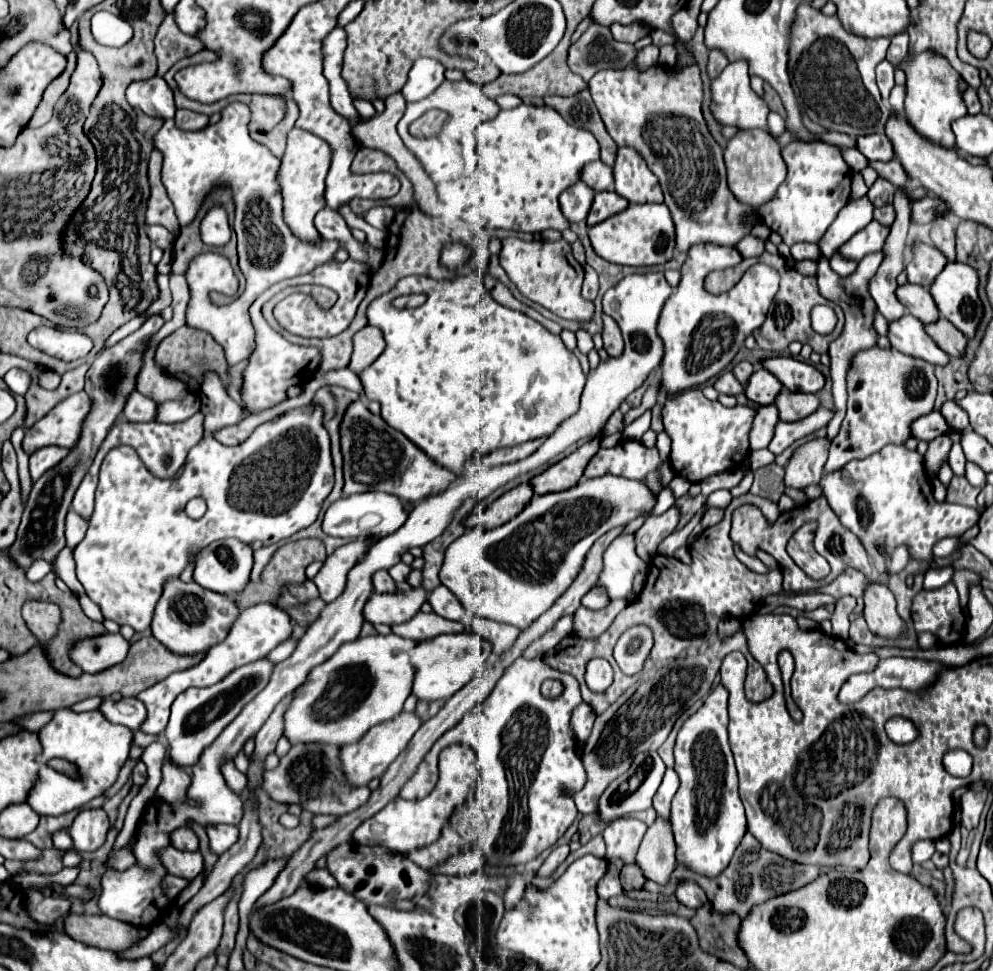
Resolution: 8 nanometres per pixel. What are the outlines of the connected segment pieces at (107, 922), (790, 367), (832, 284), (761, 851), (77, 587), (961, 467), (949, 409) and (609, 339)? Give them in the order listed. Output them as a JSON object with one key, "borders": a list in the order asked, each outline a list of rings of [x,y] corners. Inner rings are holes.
{"borders":[[[[69,914],[63,922],[63,928],[73,940],[113,952],[125,950],[139,940],[137,930],[131,924],[113,920],[109,916]]],[[[791,356],[765,358],[761,360],[761,366],[793,392],[819,392],[825,384],[823,374],[815,366]]],[[[873,252],[873,254],[867,254],[853,276],[849,278],[839,278],[835,276],[835,272],[829,268],[829,262],[825,256],[821,256],[817,260],[817,280],[819,280],[819,290],[821,294],[839,304],[845,312],[845,326],[843,326],[843,332],[837,340],[833,340],[829,344],[829,358],[831,358],[831,394],[833,394],[833,418],[829,420],[829,428],[827,428],[827,438],[835,438],[837,432],[839,432],[839,426],[841,426],[841,420],[845,416],[845,402],[847,402],[847,382],[845,382],[845,372],[847,372],[847,364],[851,364],[851,356],[859,350],[865,350],[865,348],[871,348],[875,346],[875,338],[877,338],[877,332],[873,330],[873,312],[875,312],[875,302],[871,300],[869,292],[867,292],[867,280],[873,276],[875,268],[879,268],[879,260],[883,260],[883,254],[881,252]]],[[[745,832],[741,844],[737,846],[729,866],[717,874],[715,878],[707,878],[707,876],[701,876],[689,868],[685,868],[683,864],[679,864],[675,868],[675,874],[671,874],[671,886],[669,888],[659,888],[657,884],[651,884],[647,882],[645,886],[649,890],[659,890],[661,894],[665,896],[671,896],[675,892],[675,886],[677,886],[677,878],[691,878],[695,882],[699,882],[699,886],[705,890],[707,898],[711,900],[713,908],[717,912],[737,912],[741,918],[749,912],[751,906],[755,904],[761,904],[769,898],[775,898],[775,896],[781,896],[785,892],[791,892],[791,890],[797,890],[797,888],[803,888],[805,884],[813,882],[817,876],[819,876],[821,868],[817,864],[799,864],[799,862],[791,862],[775,852],[769,852],[765,848],[761,848],[759,840],[755,840],[755,836],[751,836],[749,832]]],[[[65,546],[65,550],[61,550],[57,554],[57,558],[53,560],[53,570],[69,586],[71,592],[75,592],[77,596],[85,592],[83,586],[79,584],[77,576],[75,576],[75,560],[73,560],[73,552],[71,552],[69,546]]],[[[953,442],[951,450],[949,450],[949,466],[953,470],[953,474],[957,476],[963,476],[965,474],[965,456],[963,456],[963,450],[961,450],[961,444],[959,442]]],[[[945,402],[943,408],[941,408],[941,414],[947,422],[947,426],[951,428],[951,432],[963,432],[967,426],[969,426],[969,420],[967,420],[967,414],[953,402]]],[[[603,314],[603,348],[609,356],[619,356],[619,352],[623,352],[621,330],[617,322],[607,314]]]]}

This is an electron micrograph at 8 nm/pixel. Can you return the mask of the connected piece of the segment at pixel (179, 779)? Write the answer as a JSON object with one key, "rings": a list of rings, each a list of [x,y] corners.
{"rings":[[[167,758],[165,764],[163,764],[163,780],[161,780],[155,796],[165,800],[165,802],[183,804],[187,800],[185,796],[187,796],[189,784],[191,784],[191,778],[183,770],[175,768]]]}

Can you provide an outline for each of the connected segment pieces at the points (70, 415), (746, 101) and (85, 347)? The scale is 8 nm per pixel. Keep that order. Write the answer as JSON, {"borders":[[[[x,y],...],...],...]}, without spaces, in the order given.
{"borders":[[[[83,390],[67,396],[53,410],[49,410],[35,426],[25,430],[23,450],[27,454],[33,454],[45,446],[75,448],[81,438],[83,422],[89,416],[91,408],[93,400]]],[[[733,62],[729,64],[719,78],[715,78],[711,82],[711,104],[709,110],[713,114],[713,118],[721,124],[721,126],[737,126],[741,130],[745,128],[761,128],[765,132],[767,130],[767,114],[769,114],[769,106],[755,96],[755,92],[749,86],[749,72],[747,72],[747,62]]],[[[39,326],[29,334],[29,344],[61,360],[85,358],[91,350],[91,340],[79,332],[61,332],[55,328]]]]}

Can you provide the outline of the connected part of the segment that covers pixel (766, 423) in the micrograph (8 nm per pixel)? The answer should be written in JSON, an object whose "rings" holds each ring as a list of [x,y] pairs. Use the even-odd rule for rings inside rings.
{"rings":[[[773,404],[755,408],[753,426],[749,430],[749,446],[751,446],[751,450],[767,448],[767,444],[771,442],[771,436],[773,436],[773,430],[775,430],[777,422],[779,422],[779,416],[777,416]]]}

